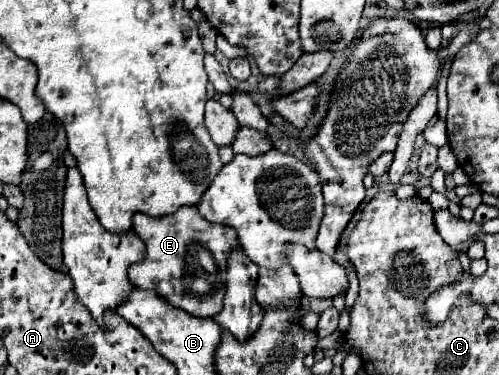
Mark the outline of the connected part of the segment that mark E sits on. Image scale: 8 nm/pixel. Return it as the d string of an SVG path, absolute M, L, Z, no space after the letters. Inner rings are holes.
M182 206L180 210L176 210L176 214L170 214L164 218L134 214L132 228L146 244L144 260L128 268L128 278L134 286L156 290L172 306L178 306L180 310L200 318L216 316L222 310L224 284L226 284L226 276L224 276L226 258L238 240L236 230L232 230L232 226L224 224L224 228L214 228L212 222L208 222L198 214L196 206ZM200 246L212 254L216 270L206 270L200 264L198 260Z

